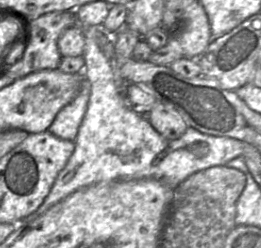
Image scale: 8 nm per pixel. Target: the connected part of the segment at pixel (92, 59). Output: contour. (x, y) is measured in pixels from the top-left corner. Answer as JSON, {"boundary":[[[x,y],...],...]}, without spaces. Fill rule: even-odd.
{"boundary":[[[85,31],[83,57],[85,60],[83,78],[90,82],[91,90],[87,110],[74,141],[75,150],[65,167],[59,172],[43,203],[36,211],[20,220],[19,223],[34,221],[68,195],[92,184],[114,180],[154,178],[163,181],[174,189],[183,180],[197,171],[212,166],[226,165],[228,161],[242,156],[244,149],[242,140],[227,136],[205,134],[190,126],[178,139],[169,140],[162,136],[154,129],[146,116],[139,115],[130,107],[127,98],[120,92],[119,85],[114,80],[114,68],[110,59],[99,46],[96,37],[87,34],[87,31]],[[192,146],[206,147],[208,152],[202,157],[197,157],[191,152]]]}

